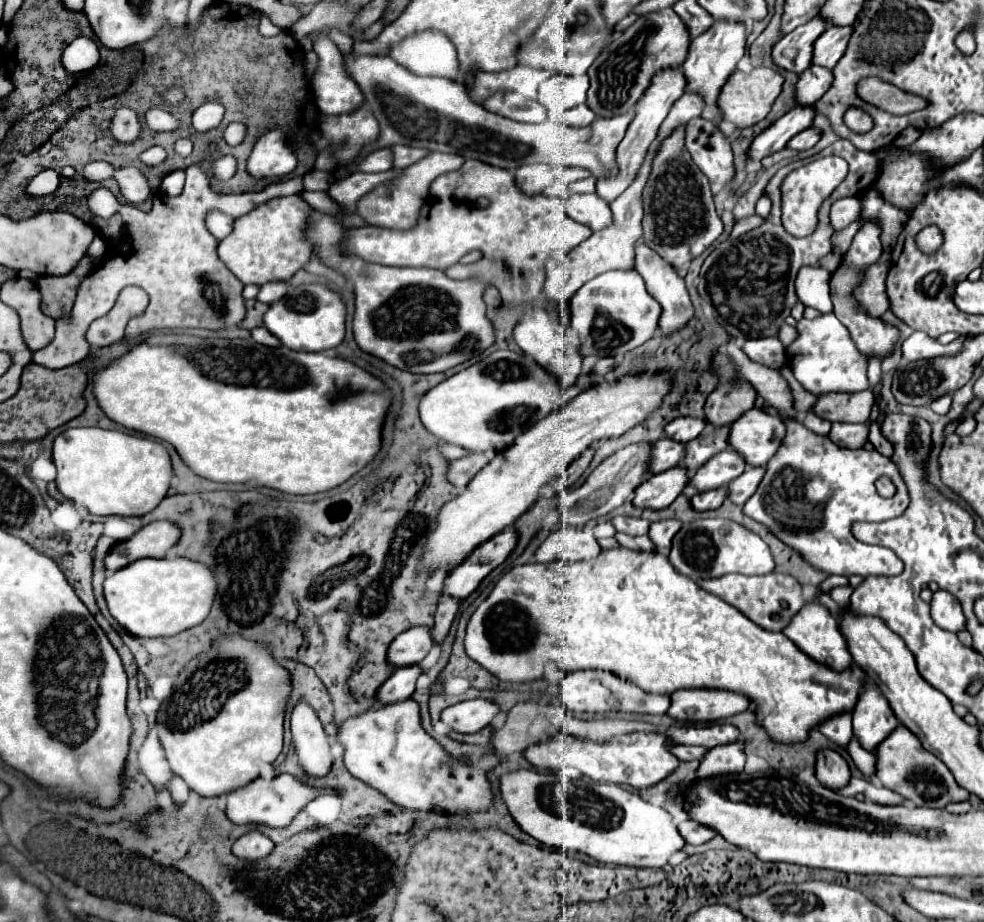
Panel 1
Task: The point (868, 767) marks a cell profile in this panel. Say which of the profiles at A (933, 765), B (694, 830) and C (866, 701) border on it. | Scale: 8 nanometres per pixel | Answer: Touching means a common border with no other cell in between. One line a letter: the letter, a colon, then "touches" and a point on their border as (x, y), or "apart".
A: touches (875, 766)
B: apart
C: touches (862, 747)

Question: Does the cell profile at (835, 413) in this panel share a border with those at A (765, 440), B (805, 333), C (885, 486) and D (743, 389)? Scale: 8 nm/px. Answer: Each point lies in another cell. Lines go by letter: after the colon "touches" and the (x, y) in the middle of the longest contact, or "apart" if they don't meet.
A: apart
B: touches (842, 391)
C: apart
D: apart

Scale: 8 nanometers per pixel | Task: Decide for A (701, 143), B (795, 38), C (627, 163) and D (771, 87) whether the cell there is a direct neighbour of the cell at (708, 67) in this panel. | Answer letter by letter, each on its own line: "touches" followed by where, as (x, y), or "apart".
A: touches (710, 120)
B: apart
C: touches (684, 76)
D: touches (718, 95)

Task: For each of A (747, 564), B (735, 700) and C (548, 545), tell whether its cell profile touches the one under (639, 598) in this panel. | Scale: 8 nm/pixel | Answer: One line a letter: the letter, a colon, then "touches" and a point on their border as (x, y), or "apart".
A: touches (676, 569)
B: touches (716, 689)
C: touches (567, 560)

